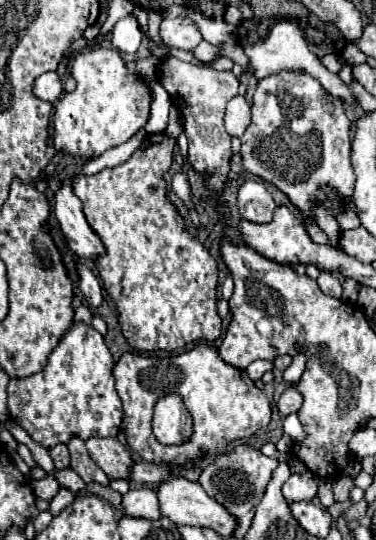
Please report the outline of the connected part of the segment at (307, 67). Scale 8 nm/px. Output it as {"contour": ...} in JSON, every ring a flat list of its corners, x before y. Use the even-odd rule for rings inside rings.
{"contour":[[279,20,271,26,269,30,269,36,257,44,257,46,249,46,245,48,245,54,251,58,251,66,253,66,253,76,255,78,265,78,269,74,277,74,281,70,303,70,303,72,309,72,313,78,317,78,321,82,321,86,325,88,327,94,343,100,343,102,355,102,355,96,351,94,351,88,347,84,343,84,337,74,331,74,321,62,319,58,307,48,307,42,299,30,299,26,295,22,289,22,289,20]]}

